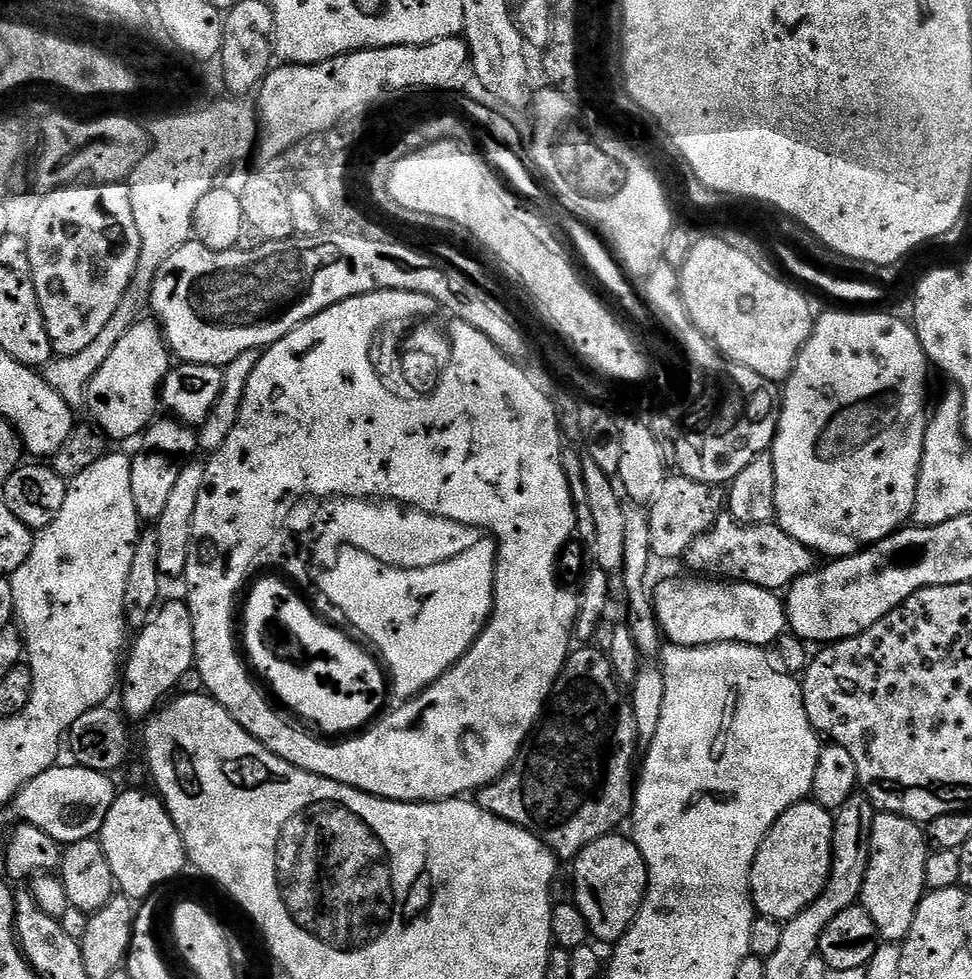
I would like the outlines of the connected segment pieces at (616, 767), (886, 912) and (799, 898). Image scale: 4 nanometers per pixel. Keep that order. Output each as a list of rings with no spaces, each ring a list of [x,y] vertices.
[[[580,648],[569,655],[568,663],[561,670],[556,685],[552,687],[551,697],[544,709],[544,715],[540,717],[538,727],[529,736],[528,741],[524,743],[520,753],[514,758],[514,762],[505,772],[499,776],[494,782],[490,782],[485,788],[475,793],[475,803],[479,804],[482,810],[486,810],[490,814],[494,814],[498,818],[502,818],[506,822],[510,822],[519,828],[525,828],[528,832],[533,832],[542,843],[552,851],[553,856],[561,861],[575,861],[577,854],[590,846],[590,842],[594,842],[598,838],[615,833],[620,823],[627,821],[632,815],[632,798],[634,795],[634,773],[638,768],[638,752],[636,756],[636,748],[638,749],[638,730],[634,722],[634,710],[629,693],[626,691],[625,685],[617,680],[612,663],[608,660],[607,651],[596,648]]]
[[[877,811],[872,827],[872,845],[866,870],[866,882],[862,882],[859,903],[870,914],[870,918],[874,918],[874,926],[880,931],[881,941],[902,942],[910,934],[910,926],[914,926],[914,914],[926,891],[926,862],[929,851],[930,845],[925,829],[916,821],[893,812]]]
[[[811,799],[790,806],[766,834],[754,866],[750,870],[752,906],[771,920],[793,920],[826,886],[832,869],[834,816],[829,809]]]

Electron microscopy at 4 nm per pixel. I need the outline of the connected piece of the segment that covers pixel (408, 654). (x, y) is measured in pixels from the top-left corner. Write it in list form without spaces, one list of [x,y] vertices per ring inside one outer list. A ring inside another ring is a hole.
[[[481,544],[465,553],[461,560],[420,572],[392,571],[360,552],[345,551],[340,564],[323,576],[323,586],[332,600],[340,604],[340,609],[344,608],[348,616],[384,648],[384,656],[388,656],[388,664],[392,664],[392,672],[396,672],[396,692],[407,702],[442,678],[442,674],[449,672],[471,650],[490,613],[491,579],[491,545]]]

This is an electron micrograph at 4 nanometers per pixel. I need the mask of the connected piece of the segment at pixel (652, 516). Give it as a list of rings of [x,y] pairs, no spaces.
[[[679,474],[669,475],[646,512],[653,557],[657,561],[658,559],[679,561],[690,550],[690,546],[694,546],[696,539],[706,534],[710,526],[714,526],[714,522],[725,508],[726,492],[721,485],[698,482]]]

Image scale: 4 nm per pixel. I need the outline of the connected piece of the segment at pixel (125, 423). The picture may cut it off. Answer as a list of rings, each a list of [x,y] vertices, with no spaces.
[[[144,318],[126,330],[88,387],[86,408],[96,419],[95,427],[113,441],[139,437],[157,415],[156,404],[158,408],[161,403],[160,388],[168,376],[169,367],[170,349],[159,324]]]

